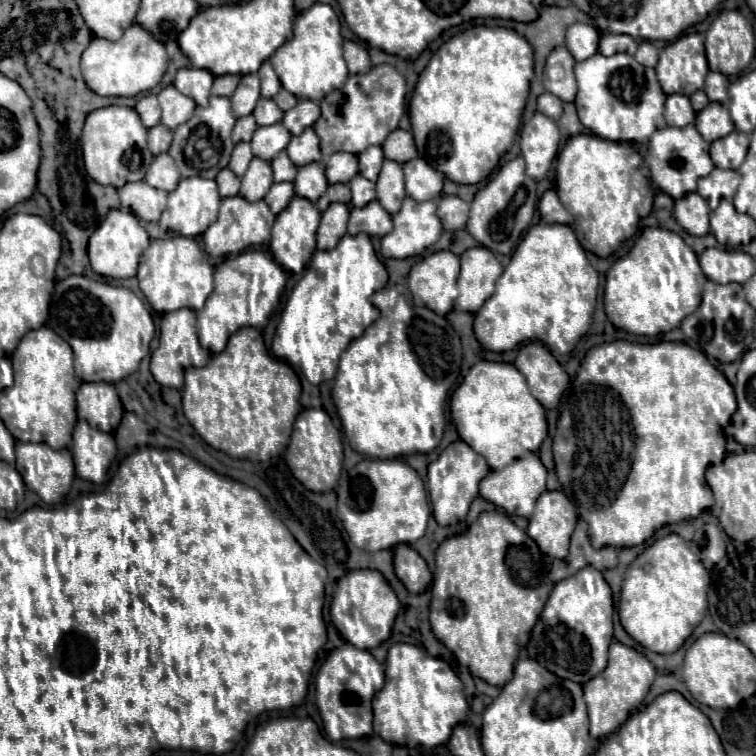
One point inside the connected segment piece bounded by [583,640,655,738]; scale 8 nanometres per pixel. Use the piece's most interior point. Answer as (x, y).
(610, 697)

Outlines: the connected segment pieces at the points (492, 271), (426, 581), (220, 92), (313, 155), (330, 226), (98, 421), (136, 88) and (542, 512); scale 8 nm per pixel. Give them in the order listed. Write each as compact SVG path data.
M485 246L469 248L461 254L461 274L457 280L459 298L457 308L463 312L475 314L485 298L495 290L495 282L501 276L503 266L493 252Z
M399 544L395 548L395 574L405 584L411 594L421 594L431 586L431 572L427 562L407 544Z
M217 76L213 82L213 96L231 96L239 84L239 76Z
M307 128L303 134L293 136L287 148L289 158L293 160L293 164L297 166L305 166L311 162L321 162L323 154L319 150L319 136L315 134L313 128Z
M331 204L321 216L317 230L317 250L333 250L347 232L347 220L349 208L345 204Z
M83 382L77 392L77 416L101 432L113 432L123 416L115 386L107 382Z
M133 24L125 30L121 40L109 42L103 38L93 38L81 56L81 72L85 84L99 96L125 96L133 98L139 92L155 88L167 70L167 50L157 44L145 28Z
M543 492L541 500L537 500L533 516L529 518L527 534L533 538L539 546L539 550L553 558L565 558L569 552L569 538L577 524L577 508L563 492Z

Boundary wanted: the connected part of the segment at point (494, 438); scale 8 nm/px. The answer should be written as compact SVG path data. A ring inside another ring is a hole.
M503 362L475 364L451 396L451 418L465 444L485 456L491 470L501 470L527 452L537 452L547 438L545 408L533 400L525 376Z

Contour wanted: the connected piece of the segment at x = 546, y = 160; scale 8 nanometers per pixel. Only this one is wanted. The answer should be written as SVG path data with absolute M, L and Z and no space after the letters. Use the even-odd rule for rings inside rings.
M535 112L535 116L523 124L519 136L521 156L527 164L525 174L533 180L541 180L553 164L559 150L559 128L545 114Z

